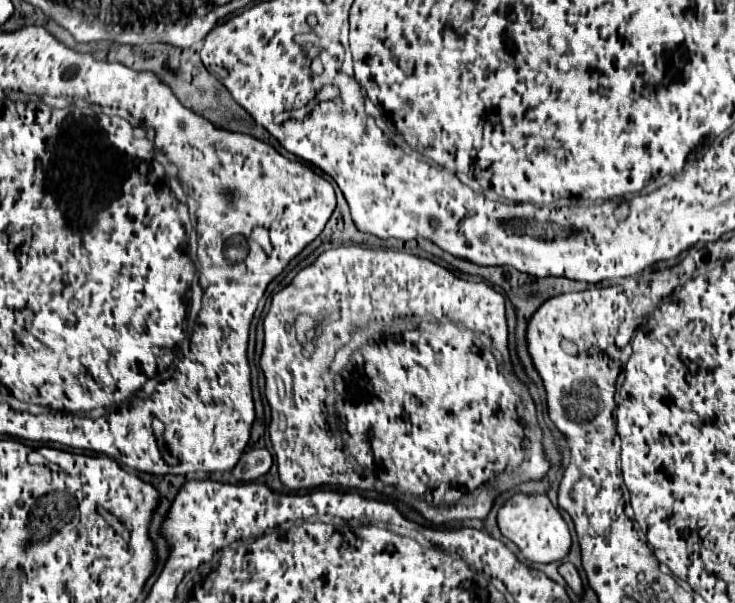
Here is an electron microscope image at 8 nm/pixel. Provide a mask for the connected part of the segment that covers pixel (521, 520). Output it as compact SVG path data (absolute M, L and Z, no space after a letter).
M517 492L513 494L497 512L497 526L505 538L515 542L521 550L521 554L529 562L555 562L567 556L571 548L571 534L561 518L559 510L549 502L547 496L543 494L523 494Z

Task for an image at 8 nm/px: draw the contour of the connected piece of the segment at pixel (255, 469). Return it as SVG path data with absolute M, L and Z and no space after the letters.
M265 448L249 450L241 456L237 466L233 468L233 476L241 482L251 482L251 480L257 480L259 476L267 474L271 464L273 464L273 458L271 458L269 450L265 450Z

